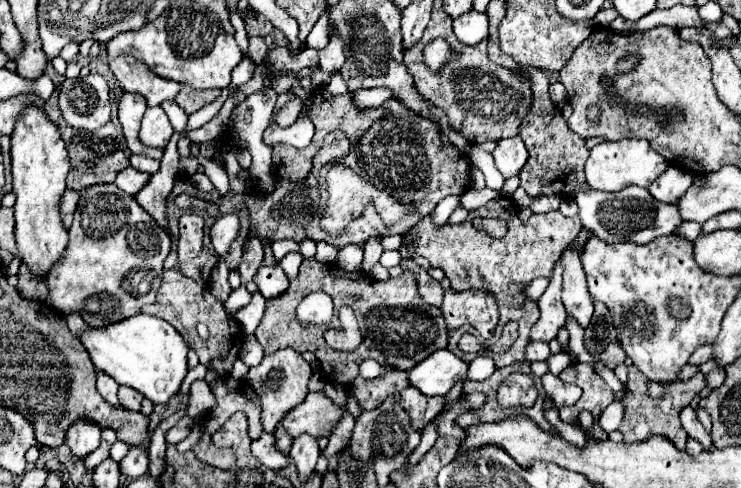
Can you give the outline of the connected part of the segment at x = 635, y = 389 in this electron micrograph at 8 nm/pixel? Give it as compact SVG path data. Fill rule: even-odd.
M628 366L628 382L626 382L626 394L624 394L626 416L624 416L624 420L622 420L622 424L618 428L624 434L624 442L640 442L640 440L646 440L648 436L660 434L660 436L670 438L676 444L676 448L684 450L688 434L684 432L684 428L680 428L678 414L682 412L682 408L692 404L694 398L700 394L700 390L706 386L706 376L702 372L698 372L690 380L674 382L670 386L664 386L666 394L662 398L658 398L658 400L652 400L646 394L646 380L648 378L636 366Z

